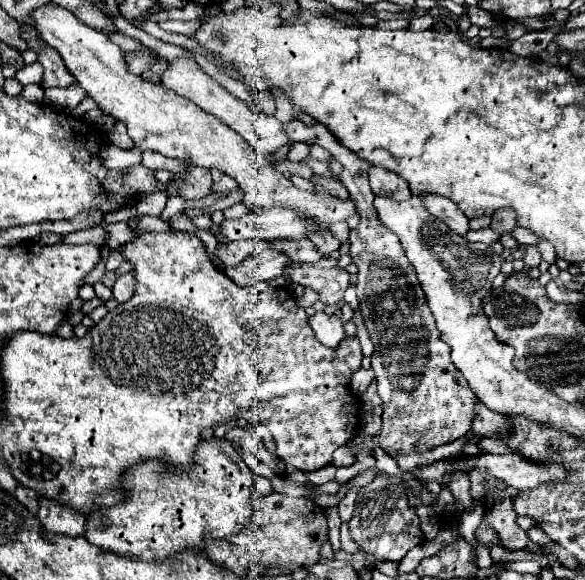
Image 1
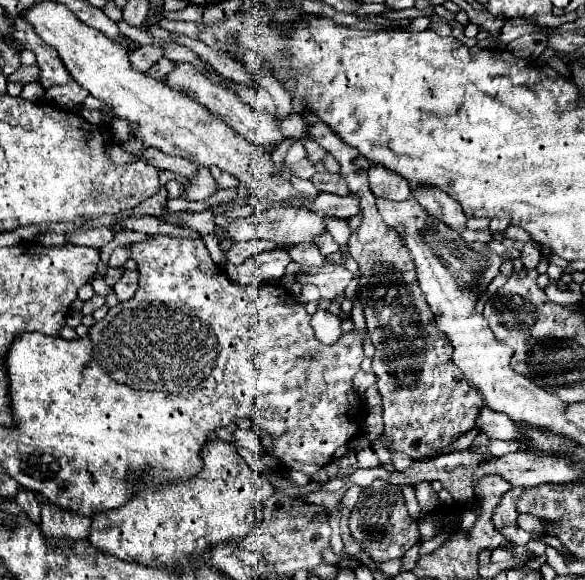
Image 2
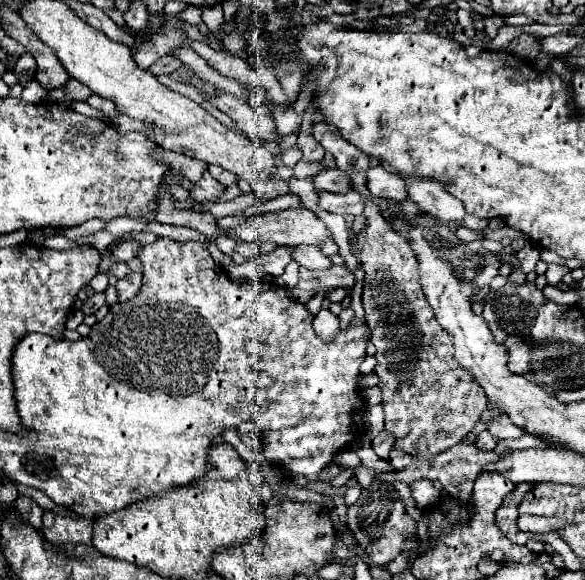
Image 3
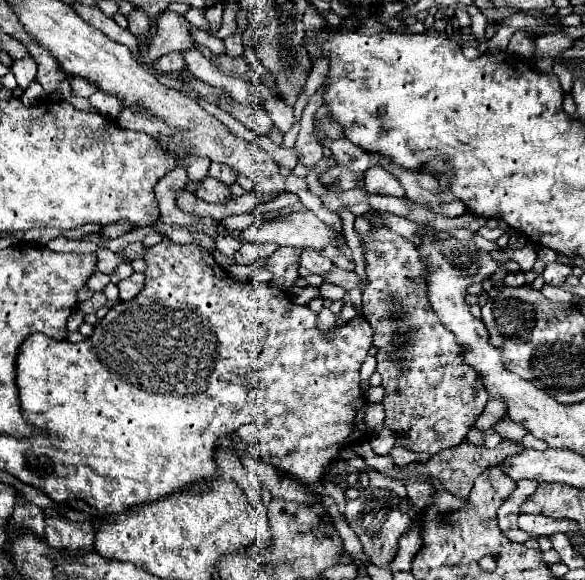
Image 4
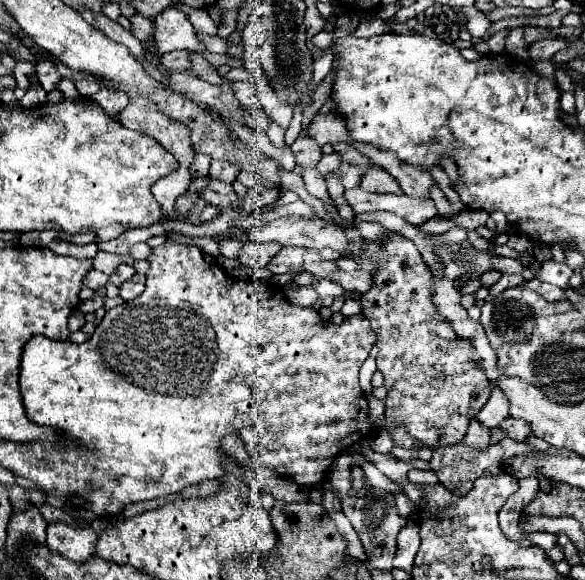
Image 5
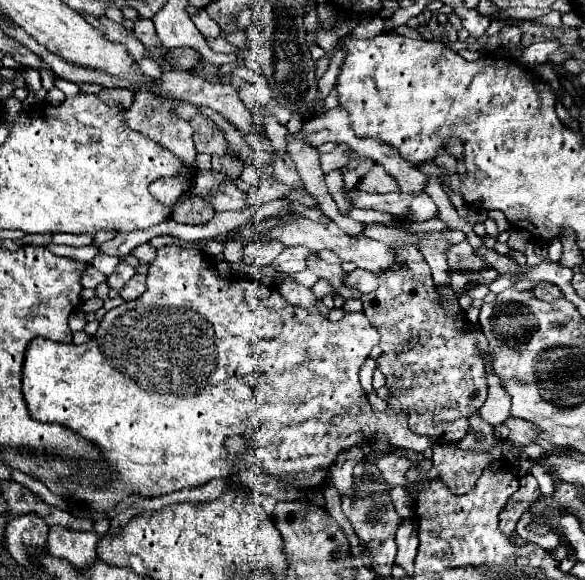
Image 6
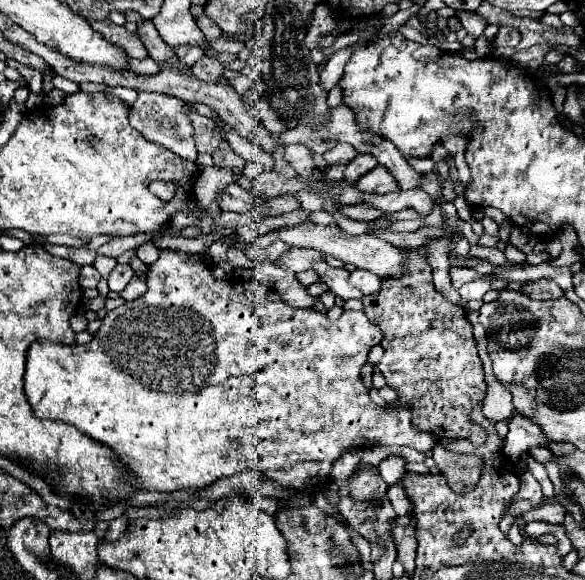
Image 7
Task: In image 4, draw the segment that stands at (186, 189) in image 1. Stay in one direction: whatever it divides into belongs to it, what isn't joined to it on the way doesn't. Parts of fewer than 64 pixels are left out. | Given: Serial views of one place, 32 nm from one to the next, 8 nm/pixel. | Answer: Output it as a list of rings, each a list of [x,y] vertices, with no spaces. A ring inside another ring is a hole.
[[[206,176],[202,180],[202,186],[196,190],[196,196],[206,202],[212,202],[212,204],[224,204],[224,202],[232,200],[230,186],[220,184],[220,180],[214,180],[210,176]]]

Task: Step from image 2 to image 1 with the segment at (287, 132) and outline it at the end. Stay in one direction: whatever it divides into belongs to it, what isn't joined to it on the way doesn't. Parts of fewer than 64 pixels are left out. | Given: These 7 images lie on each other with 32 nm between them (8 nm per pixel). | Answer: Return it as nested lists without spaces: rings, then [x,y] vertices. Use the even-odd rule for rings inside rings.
[[[294,118],[292,122],[284,124],[284,132],[288,132],[288,138],[292,142],[314,142],[314,144],[330,150],[330,154],[336,160],[340,160],[340,164],[342,164],[340,180],[348,188],[350,198],[356,202],[356,208],[360,214],[360,224],[350,232],[350,256],[352,256],[354,264],[358,266],[358,300],[360,300],[366,328],[374,342],[372,370],[378,380],[378,394],[382,398],[384,414],[382,414],[382,430],[374,438],[370,438],[369,434],[360,431],[348,441],[355,451],[355,456],[361,450],[373,450],[377,446],[384,448],[392,456],[398,452],[400,454],[426,454],[426,452],[434,450],[436,446],[454,442],[456,438],[464,436],[472,428],[472,412],[474,412],[478,398],[472,392],[472,388],[468,386],[462,372],[452,364],[450,348],[448,348],[448,344],[444,344],[444,340],[440,338],[440,332],[434,328],[434,316],[424,300],[420,286],[416,284],[414,278],[408,280],[406,272],[412,272],[412,276],[414,276],[414,270],[404,270],[410,264],[404,258],[404,248],[402,248],[398,236],[394,232],[388,232],[388,228],[384,228],[380,224],[380,218],[376,216],[374,194],[368,186],[370,164],[366,160],[360,160],[360,156],[356,156],[356,152],[348,152],[348,148],[344,148],[340,144],[340,140],[336,140],[332,136],[332,132],[328,132],[328,128],[322,128],[322,124],[304,126],[298,118]],[[416,340],[432,340],[432,342],[430,344],[408,344],[408,342],[416,342]]]

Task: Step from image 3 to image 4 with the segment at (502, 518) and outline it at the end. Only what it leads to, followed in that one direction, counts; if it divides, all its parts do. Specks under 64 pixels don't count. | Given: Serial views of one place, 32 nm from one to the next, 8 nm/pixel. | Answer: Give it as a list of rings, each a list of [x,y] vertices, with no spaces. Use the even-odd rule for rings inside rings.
[[[520,480],[520,482],[518,482],[518,488],[504,500],[504,504],[502,504],[500,510],[498,510],[498,526],[500,526],[500,530],[502,530],[512,542],[522,544],[522,542],[526,542],[526,540],[530,538],[530,534],[524,534],[524,532],[518,528],[516,520],[518,520],[518,516],[520,516],[520,506],[526,502],[526,498],[528,498],[532,492],[536,492],[536,488],[538,488],[538,482],[536,482],[536,480]]]

